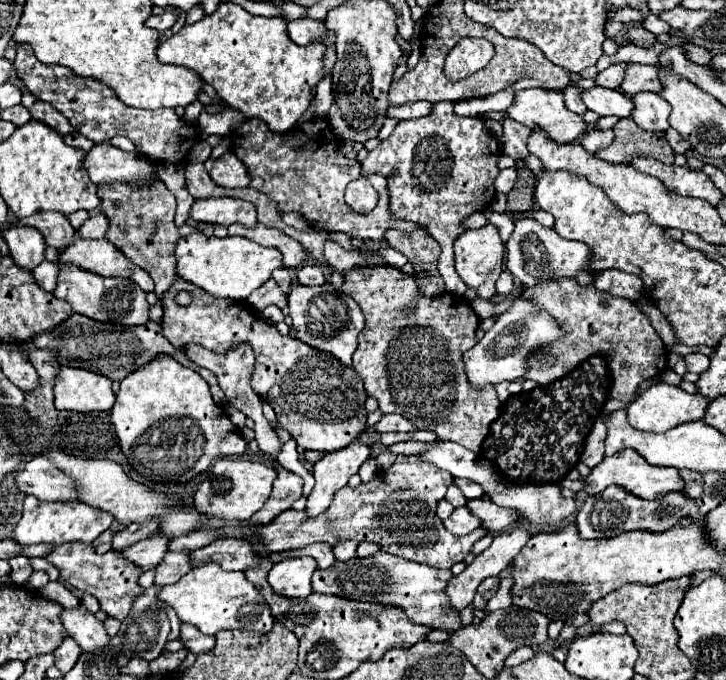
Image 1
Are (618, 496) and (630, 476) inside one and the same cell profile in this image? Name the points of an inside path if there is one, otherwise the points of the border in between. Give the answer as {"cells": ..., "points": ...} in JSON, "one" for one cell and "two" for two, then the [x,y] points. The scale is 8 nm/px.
{"cells":"two","points":[[589,496],[602,493],[611,485],[620,485],[633,495],[638,495],[641,499],[646,499],[647,501],[658,500]]}

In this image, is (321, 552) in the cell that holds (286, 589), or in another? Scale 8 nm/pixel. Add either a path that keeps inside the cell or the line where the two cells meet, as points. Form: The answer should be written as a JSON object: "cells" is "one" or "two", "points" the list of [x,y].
{"cells":"two","points":[[274,564],[278,563],[279,561],[281,561],[281,559],[284,558],[297,558],[298,556],[309,556],[315,559],[318,568]]}

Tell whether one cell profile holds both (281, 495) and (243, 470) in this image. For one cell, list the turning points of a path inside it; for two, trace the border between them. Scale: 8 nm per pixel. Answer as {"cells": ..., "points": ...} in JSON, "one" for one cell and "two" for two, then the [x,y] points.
{"cells":"two","points":[[243,522],[250,519],[257,511],[262,510],[267,499],[270,499],[273,483],[278,477],[275,465]]}

